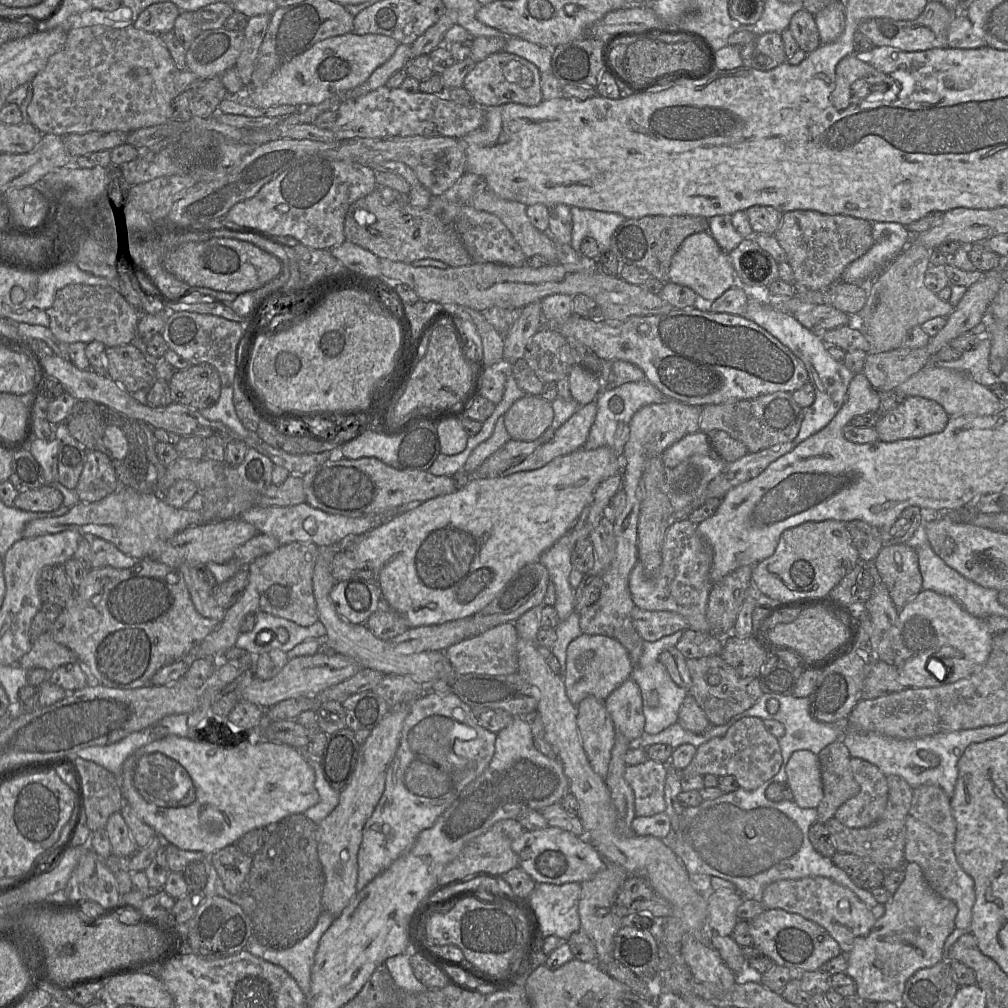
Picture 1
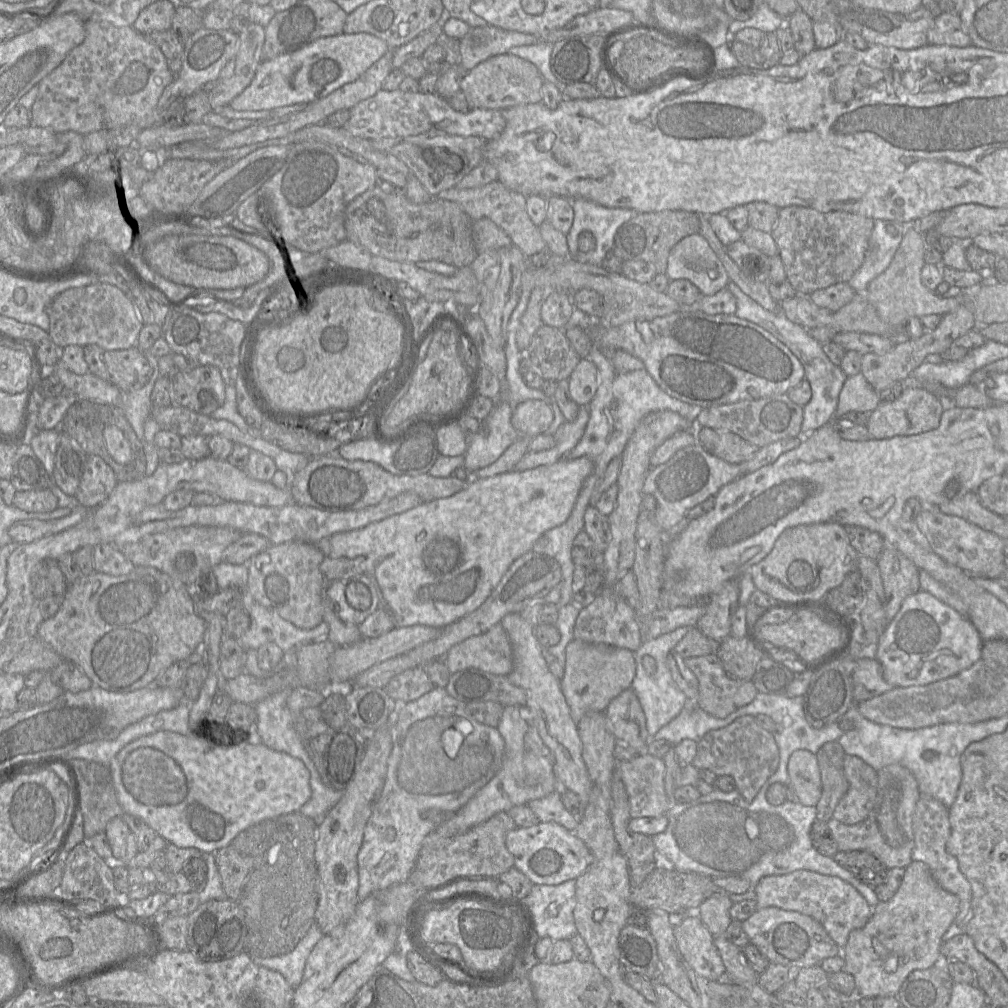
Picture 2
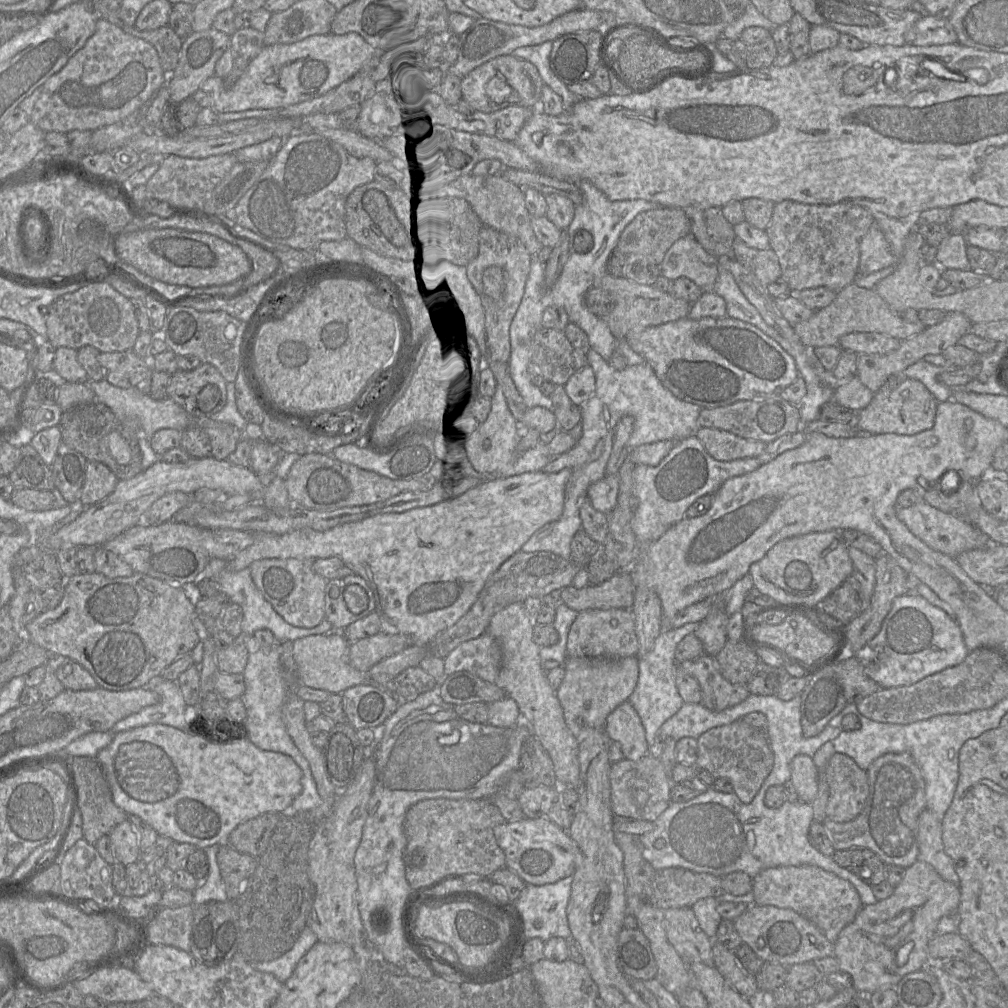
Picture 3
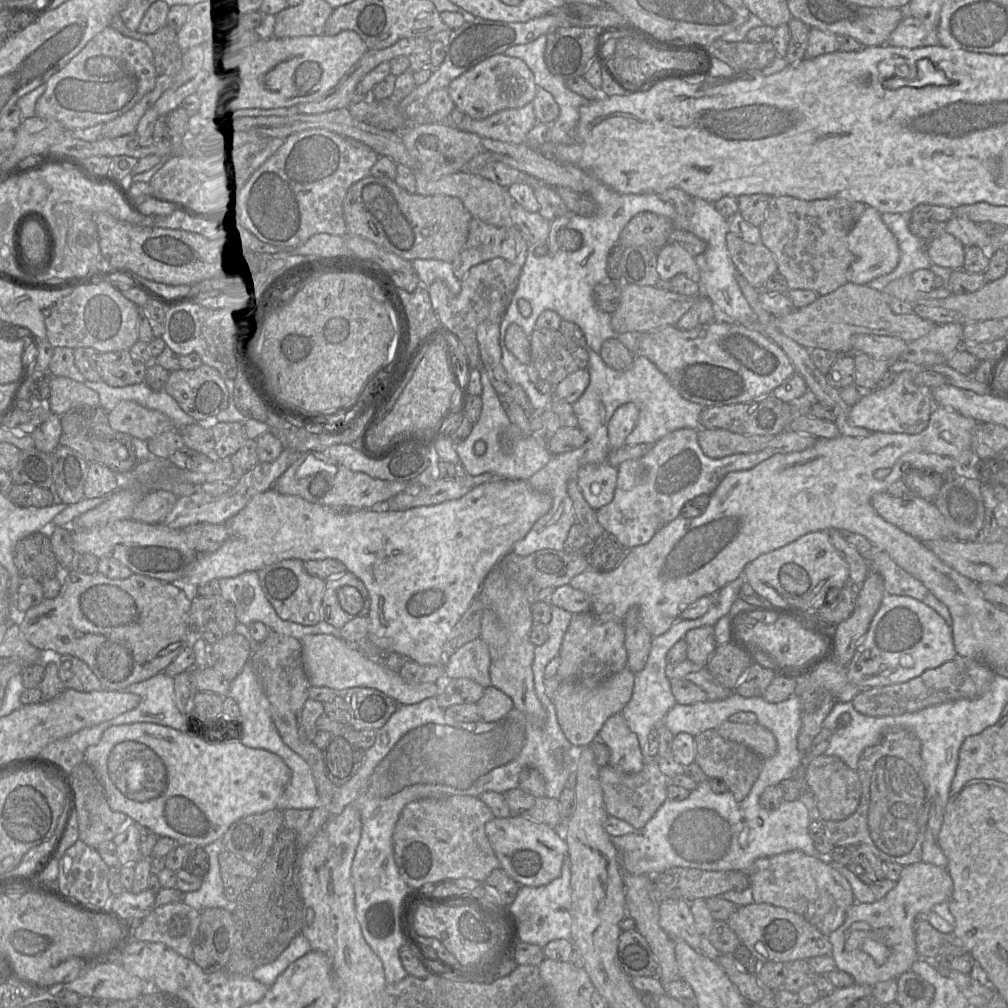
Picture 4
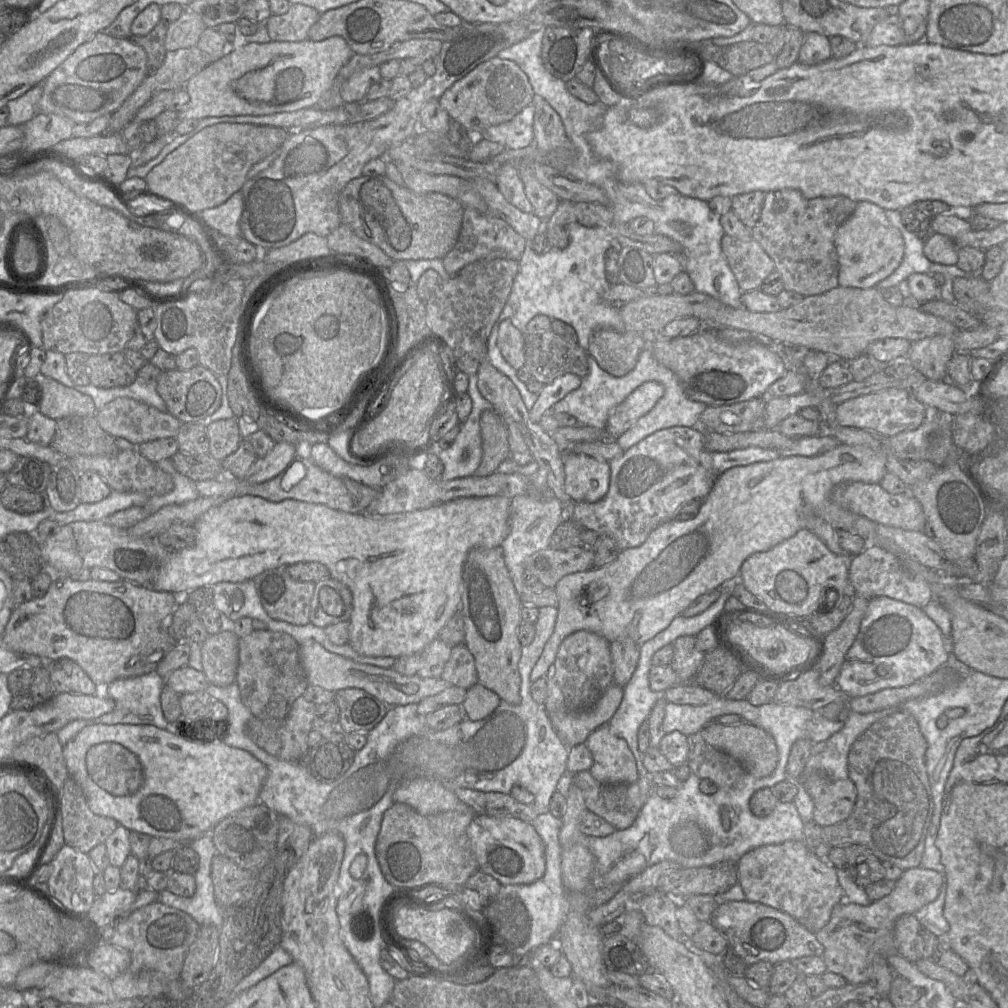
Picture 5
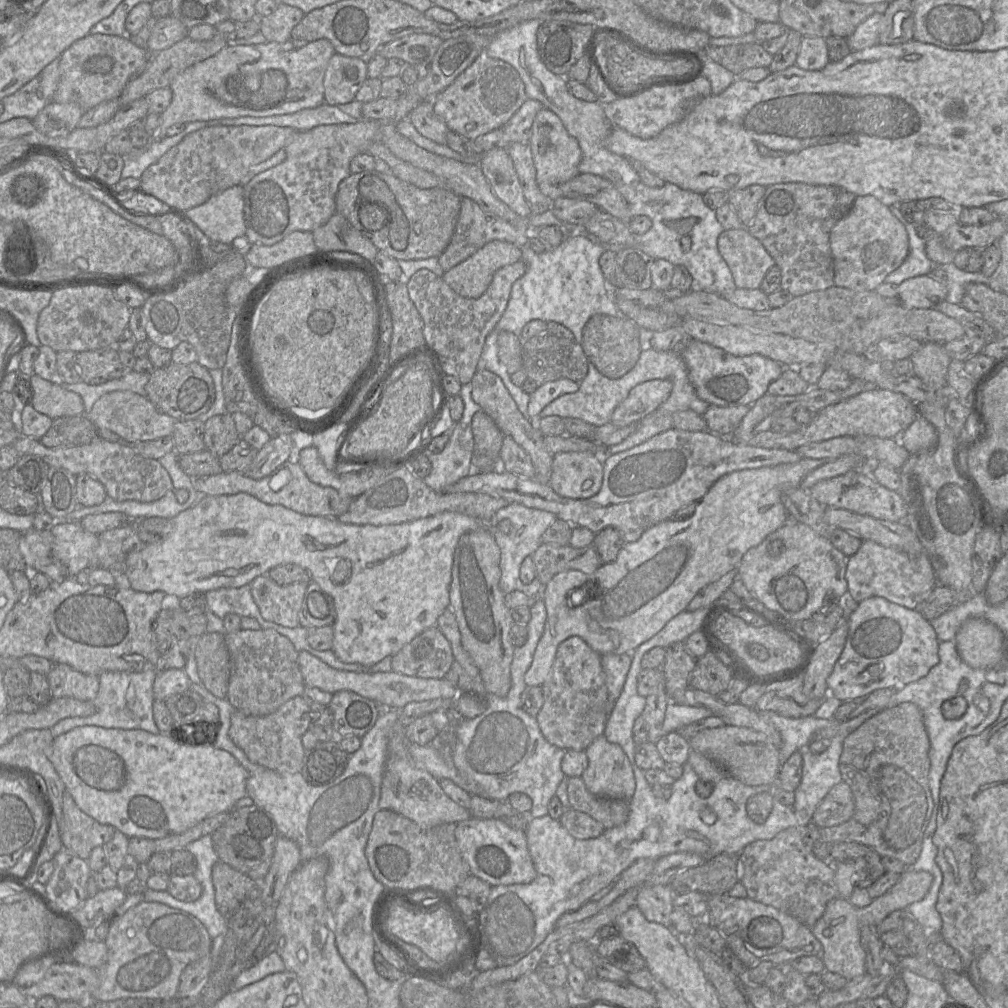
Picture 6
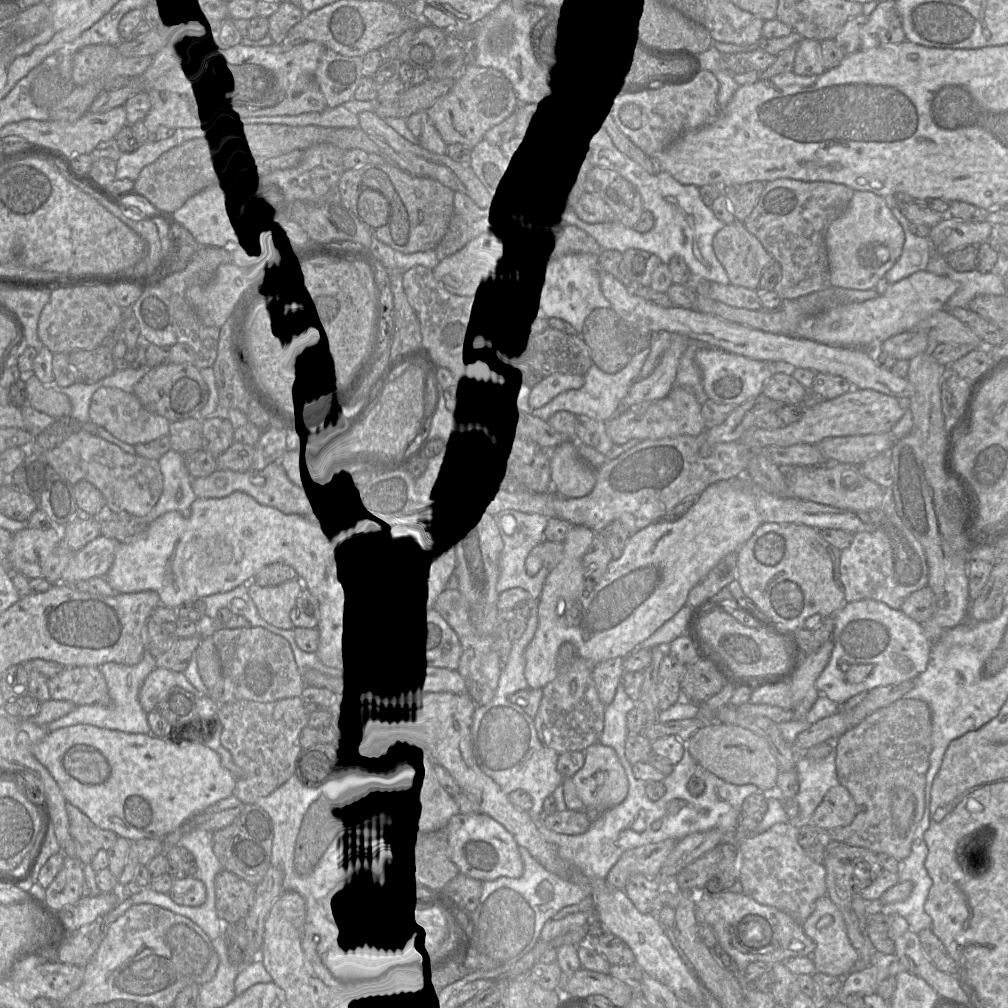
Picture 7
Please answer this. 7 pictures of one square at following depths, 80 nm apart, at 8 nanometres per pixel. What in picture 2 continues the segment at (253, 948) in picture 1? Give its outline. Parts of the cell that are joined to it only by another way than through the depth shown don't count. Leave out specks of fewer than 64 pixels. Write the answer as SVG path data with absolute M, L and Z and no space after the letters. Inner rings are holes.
M314 922L307 934L290 953L272 958L255 955L250 955L250 957L255 964L282 974L286 981L296 988L302 981L306 961L312 949L323 936L320 927Z

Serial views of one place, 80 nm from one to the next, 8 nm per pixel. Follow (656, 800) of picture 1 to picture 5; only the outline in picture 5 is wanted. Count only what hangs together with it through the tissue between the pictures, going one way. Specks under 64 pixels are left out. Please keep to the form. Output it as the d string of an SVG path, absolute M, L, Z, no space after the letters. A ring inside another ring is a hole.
M581 771L573 776L573 784L578 787L584 797L586 809L603 818L616 830L630 827L636 820L640 810L654 793L654 783L644 777L639 777L634 783L608 784L596 781L589 771Z

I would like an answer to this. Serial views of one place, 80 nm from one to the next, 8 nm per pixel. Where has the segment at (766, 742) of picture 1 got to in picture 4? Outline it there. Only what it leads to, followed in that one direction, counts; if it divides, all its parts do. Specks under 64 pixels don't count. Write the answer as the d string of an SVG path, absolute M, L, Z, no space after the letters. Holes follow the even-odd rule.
M716 729L704 731L694 738L696 742L695 763L701 767L709 779L724 780L736 801L744 800L762 771L764 759L745 745L724 739Z

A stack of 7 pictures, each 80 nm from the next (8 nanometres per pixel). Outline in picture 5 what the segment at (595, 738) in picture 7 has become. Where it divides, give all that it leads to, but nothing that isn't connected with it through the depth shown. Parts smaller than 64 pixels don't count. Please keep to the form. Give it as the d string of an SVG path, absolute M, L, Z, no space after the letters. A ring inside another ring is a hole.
M586 630L576 631L562 641L556 659L547 672L544 706L548 715L589 708L614 683L610 644L601 635Z

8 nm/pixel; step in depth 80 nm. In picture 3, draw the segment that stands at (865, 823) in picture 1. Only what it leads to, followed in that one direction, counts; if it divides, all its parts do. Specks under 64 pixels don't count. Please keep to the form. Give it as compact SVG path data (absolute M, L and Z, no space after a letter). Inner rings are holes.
M836 752L825 769L825 776L829 784L827 818L835 822L855 819L869 795L867 772L849 756Z

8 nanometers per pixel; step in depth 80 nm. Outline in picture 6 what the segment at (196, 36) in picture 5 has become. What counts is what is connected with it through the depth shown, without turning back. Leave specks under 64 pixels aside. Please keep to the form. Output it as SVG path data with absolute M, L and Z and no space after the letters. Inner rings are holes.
M177 18L158 19L147 41L146 49L155 54L189 36L189 29Z

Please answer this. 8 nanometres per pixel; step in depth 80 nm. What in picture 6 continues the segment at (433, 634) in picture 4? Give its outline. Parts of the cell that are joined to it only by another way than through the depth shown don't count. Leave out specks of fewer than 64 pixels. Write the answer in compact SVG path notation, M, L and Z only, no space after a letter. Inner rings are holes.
M247 493L203 496L193 507L179 513L171 519L168 519L168 523L163 530L163 537L158 542L142 544L127 553L124 559L125 569L123 574L130 588L135 591L145 593L161 591L165 593L166 596L176 596L181 599L194 592L206 593L210 590L219 588L238 588L250 584L254 578L267 574L269 570L276 566L296 564L306 569L311 576L311 582L318 584L334 600L336 618L332 625L333 643L331 650L333 653L342 662L358 663L369 668L386 656L393 656L398 653L417 635L436 625L438 617L450 605L449 591L452 580L454 551L457 543L463 534L480 528L487 528L487 523L457 512L442 512L426 518L393 525L354 525L342 523L335 517L305 515L288 509L282 505L269 505Z

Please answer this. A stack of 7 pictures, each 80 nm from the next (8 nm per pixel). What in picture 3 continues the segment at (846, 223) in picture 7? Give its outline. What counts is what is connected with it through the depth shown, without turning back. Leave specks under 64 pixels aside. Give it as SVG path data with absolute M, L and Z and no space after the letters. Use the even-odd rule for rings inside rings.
M874 222L860 243L858 275L867 275L897 264L882 230Z

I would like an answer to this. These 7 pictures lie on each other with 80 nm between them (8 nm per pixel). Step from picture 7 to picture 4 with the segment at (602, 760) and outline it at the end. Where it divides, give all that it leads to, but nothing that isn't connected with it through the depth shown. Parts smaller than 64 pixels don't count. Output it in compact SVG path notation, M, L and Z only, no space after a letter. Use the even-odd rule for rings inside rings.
M622 713L609 717L599 732L599 740L610 751L609 765L625 773L640 772L646 759L637 735L631 731Z

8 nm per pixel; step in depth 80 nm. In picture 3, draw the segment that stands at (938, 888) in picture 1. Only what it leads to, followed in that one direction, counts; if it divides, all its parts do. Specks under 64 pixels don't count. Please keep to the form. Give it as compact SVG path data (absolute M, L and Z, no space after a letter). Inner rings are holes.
M925 808L918 818L918 861L930 864L946 881L959 887L953 860L944 851L942 841L942 820L929 808Z

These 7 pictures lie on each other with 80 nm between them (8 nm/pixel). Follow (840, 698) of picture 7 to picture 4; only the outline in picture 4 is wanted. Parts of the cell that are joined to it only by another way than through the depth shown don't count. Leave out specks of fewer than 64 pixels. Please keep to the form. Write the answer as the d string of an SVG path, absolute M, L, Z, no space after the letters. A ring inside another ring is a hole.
M885 594L846 668L852 683L869 689L908 682L957 656L953 630L934 609L913 597Z

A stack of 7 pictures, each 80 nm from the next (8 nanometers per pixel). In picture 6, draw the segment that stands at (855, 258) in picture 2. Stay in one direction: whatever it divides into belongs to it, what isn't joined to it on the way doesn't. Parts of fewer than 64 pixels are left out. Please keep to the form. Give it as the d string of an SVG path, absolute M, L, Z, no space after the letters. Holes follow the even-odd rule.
M787 182L766 187L753 221L745 228L763 244L781 269L780 289L798 297L834 286L830 233L834 225L851 209L855 198L854 193L835 185Z

